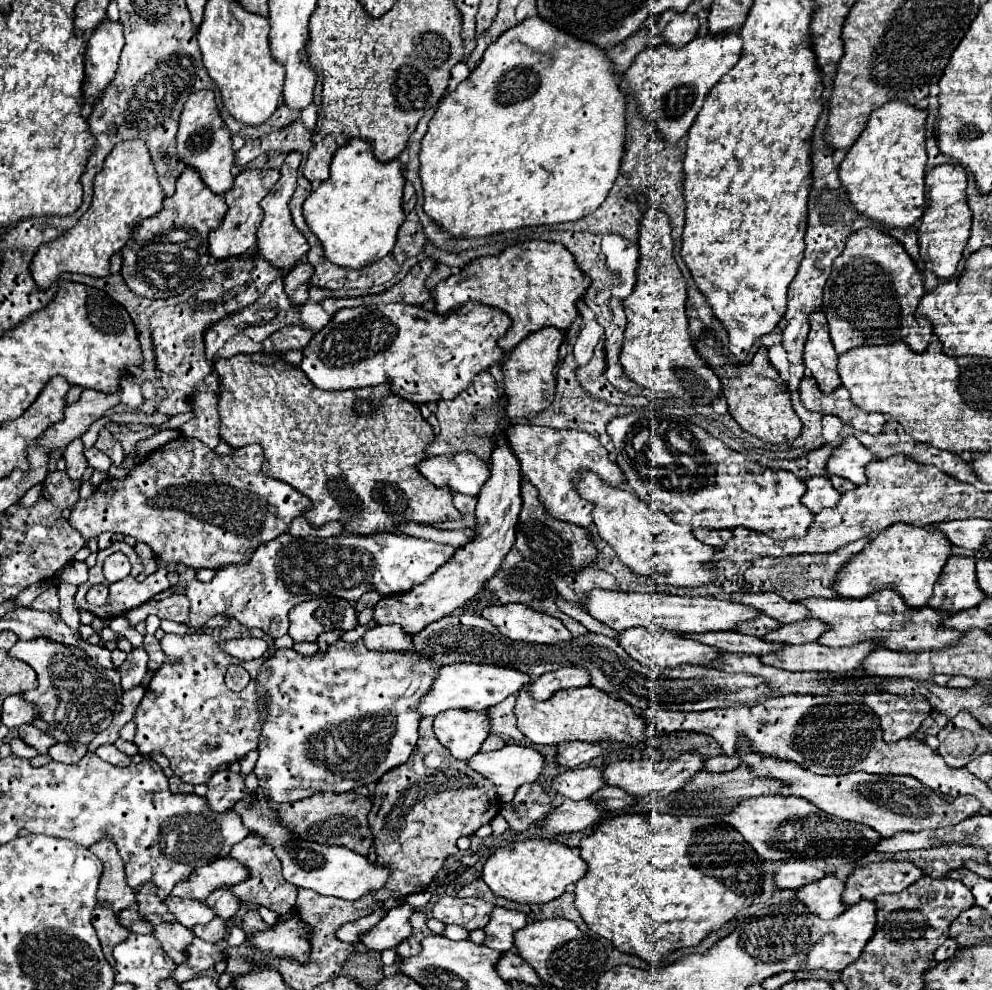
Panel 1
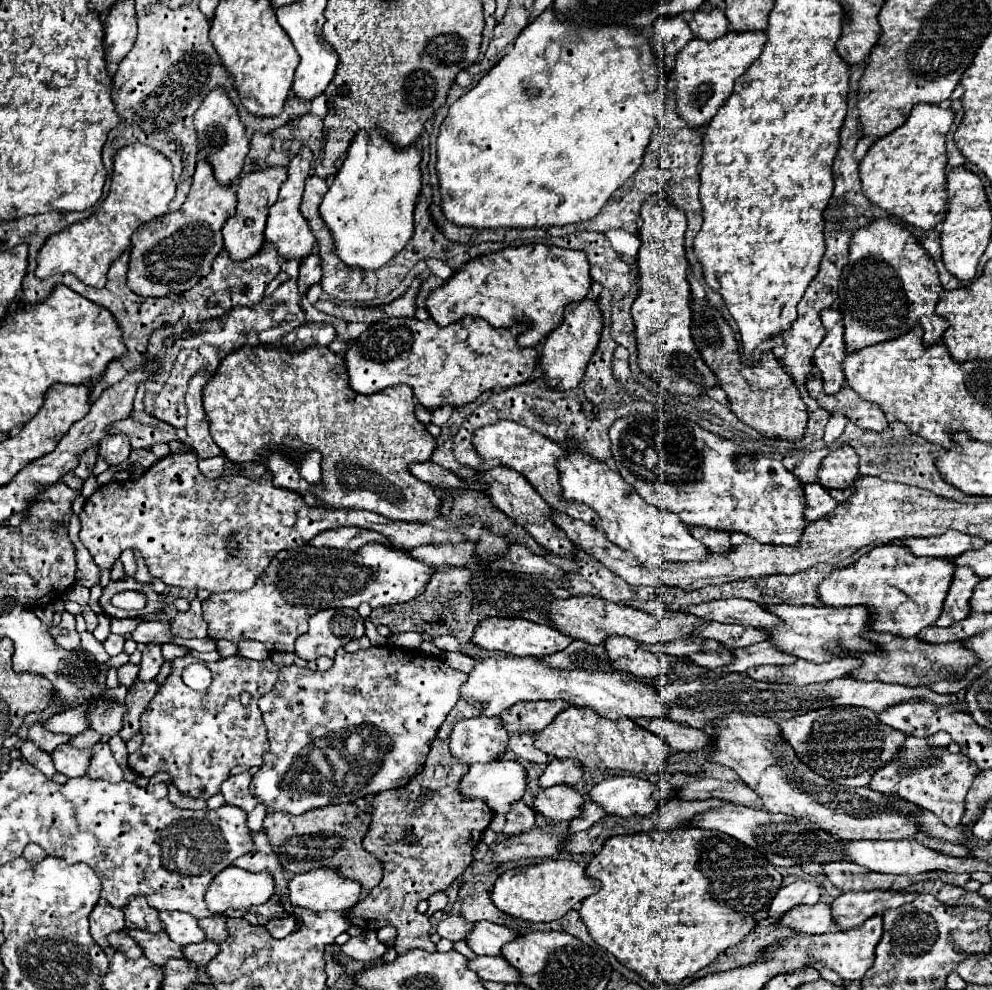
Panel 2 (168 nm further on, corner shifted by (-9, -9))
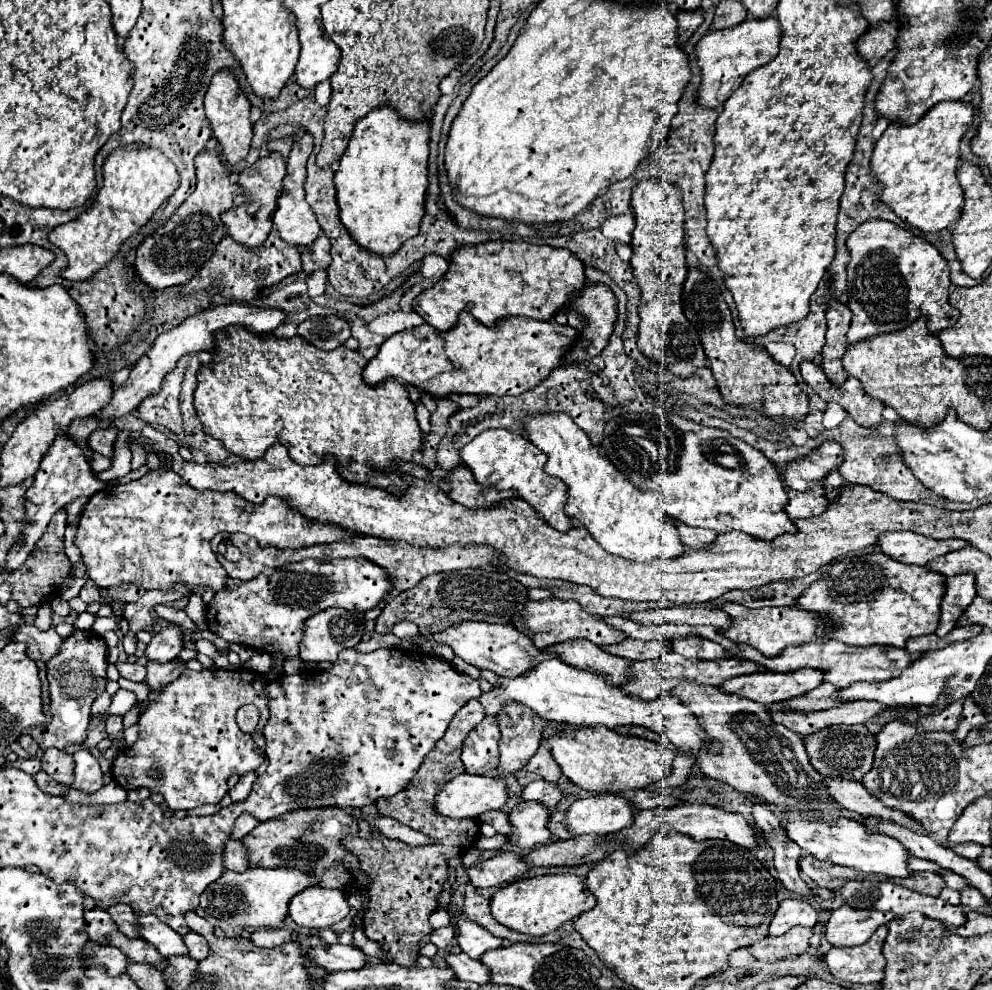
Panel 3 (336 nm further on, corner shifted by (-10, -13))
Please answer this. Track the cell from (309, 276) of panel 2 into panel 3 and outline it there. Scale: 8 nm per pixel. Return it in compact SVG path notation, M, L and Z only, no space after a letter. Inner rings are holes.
M321 233L315 243L303 249L301 261L303 261L303 271L313 273L313 271L325 271L331 265L331 255L329 255L329 239Z

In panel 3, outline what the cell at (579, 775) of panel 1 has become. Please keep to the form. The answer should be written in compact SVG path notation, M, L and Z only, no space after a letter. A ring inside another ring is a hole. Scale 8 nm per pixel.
M533 801L515 805L515 809L509 813L509 819L515 827L509 839L521 849L533 849L547 843L551 837L551 831L547 831L547 819L551 817L551 813L553 811L547 811L545 807L541 807L541 803Z

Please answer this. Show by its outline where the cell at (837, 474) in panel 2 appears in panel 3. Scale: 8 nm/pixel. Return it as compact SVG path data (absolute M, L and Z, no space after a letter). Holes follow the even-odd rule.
M827 441L811 455L789 463L783 469L781 477L787 487L797 491L809 491L811 485L821 483L831 471L837 471L839 463L843 463L843 449L839 447L839 443Z

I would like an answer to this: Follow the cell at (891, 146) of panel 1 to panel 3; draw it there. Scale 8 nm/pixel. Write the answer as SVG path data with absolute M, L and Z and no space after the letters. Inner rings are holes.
M941 101L931 107L915 125L889 125L875 143L871 155L871 173L881 185L879 199L905 223L919 231L943 231L951 227L963 209L963 189L957 183L955 171L959 165L959 141L973 123L973 107L961 101Z

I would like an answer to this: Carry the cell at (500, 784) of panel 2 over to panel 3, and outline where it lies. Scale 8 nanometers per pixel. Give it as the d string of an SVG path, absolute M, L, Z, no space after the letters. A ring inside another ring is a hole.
M461 773L459 777L451 779L447 787L435 797L435 809L447 817L479 817L485 811L501 809L509 799L509 789L505 777L489 777L489 775L471 775Z

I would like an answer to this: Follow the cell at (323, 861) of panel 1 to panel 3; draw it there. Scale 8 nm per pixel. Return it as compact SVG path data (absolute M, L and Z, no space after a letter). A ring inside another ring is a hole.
M309 887L289 903L289 915L299 927L325 929L341 921L351 911L347 897L335 889Z

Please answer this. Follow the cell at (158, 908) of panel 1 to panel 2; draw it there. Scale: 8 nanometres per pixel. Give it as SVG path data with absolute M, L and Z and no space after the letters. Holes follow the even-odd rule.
M132 897L124 907L124 921L126 927L136 927L142 931L150 931L150 933L158 933L162 931L162 925L158 923L158 911L154 911L152 907L148 907L146 897Z

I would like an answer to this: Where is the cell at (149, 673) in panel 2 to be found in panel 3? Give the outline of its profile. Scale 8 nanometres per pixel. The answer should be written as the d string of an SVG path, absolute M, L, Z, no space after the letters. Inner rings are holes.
M169 625L169 627L163 627L151 639L151 643L145 651L145 657L147 657L147 661L153 661L153 663L169 663L169 661L177 659L181 649L183 649L181 629L177 625Z

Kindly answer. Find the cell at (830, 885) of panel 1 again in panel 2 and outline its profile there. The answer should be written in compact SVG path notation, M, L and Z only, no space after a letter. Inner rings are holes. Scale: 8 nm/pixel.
M816 903L814 907L798 907L794 911L788 911L776 923L780 927L790 927L790 929L796 929L798 933L808 933L808 935L830 933L834 929L828 903Z

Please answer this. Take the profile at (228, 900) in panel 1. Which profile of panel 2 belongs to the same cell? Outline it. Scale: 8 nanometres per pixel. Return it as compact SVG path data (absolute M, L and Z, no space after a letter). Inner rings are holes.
M214 917L214 919L198 919L198 927L206 933L206 939L212 943L222 943L226 939L226 919Z

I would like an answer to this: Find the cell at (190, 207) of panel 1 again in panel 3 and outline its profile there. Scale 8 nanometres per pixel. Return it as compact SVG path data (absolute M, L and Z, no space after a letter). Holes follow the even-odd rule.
M201 151L195 157L197 167L197 189L195 193L171 215L171 219L149 235L137 247L135 273L147 283L151 289L169 289L177 285L185 285L191 277L199 273L199 267L211 259L211 251L219 245L219 239L225 235L225 227L221 215L235 207L235 191L237 185L229 181L229 169L223 165L217 151Z

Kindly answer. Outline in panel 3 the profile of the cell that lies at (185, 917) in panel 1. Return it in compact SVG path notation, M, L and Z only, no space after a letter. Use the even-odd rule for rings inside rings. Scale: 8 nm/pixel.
M141 915L139 925L141 925L139 937L153 943L163 957L187 955L187 945L183 943L183 935L177 935L175 929L161 923L155 915Z

